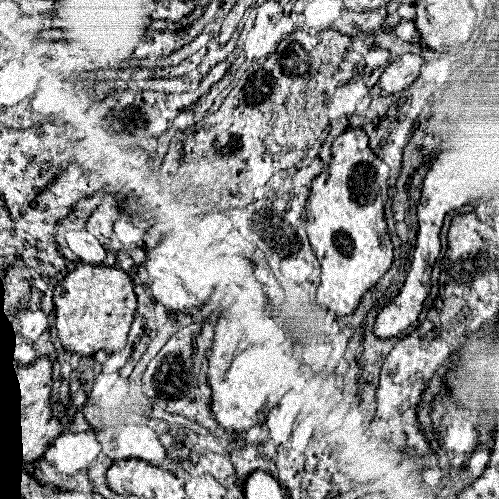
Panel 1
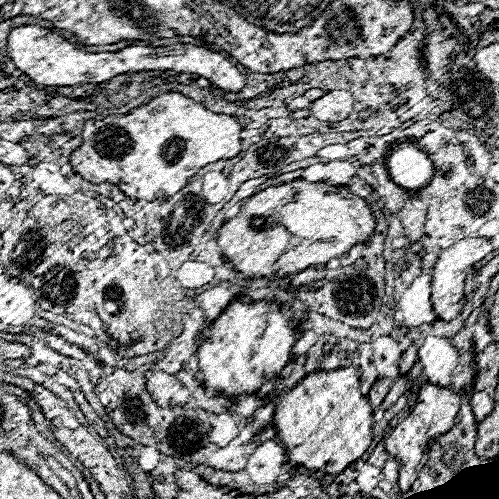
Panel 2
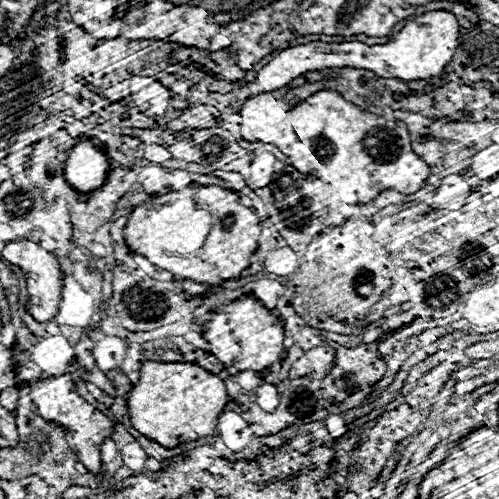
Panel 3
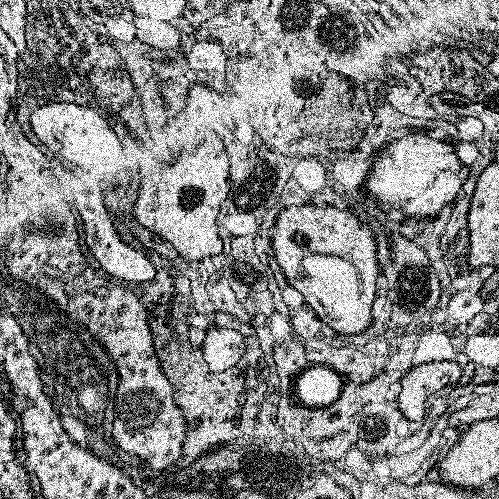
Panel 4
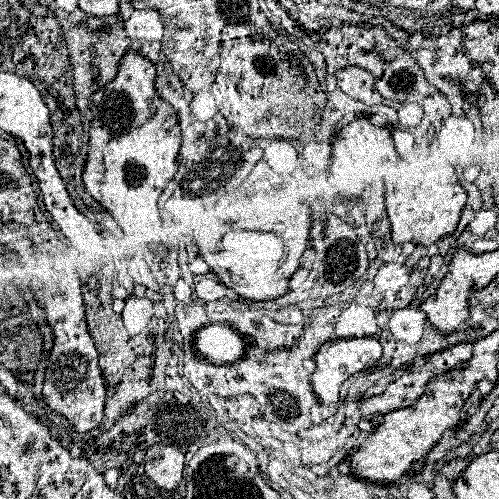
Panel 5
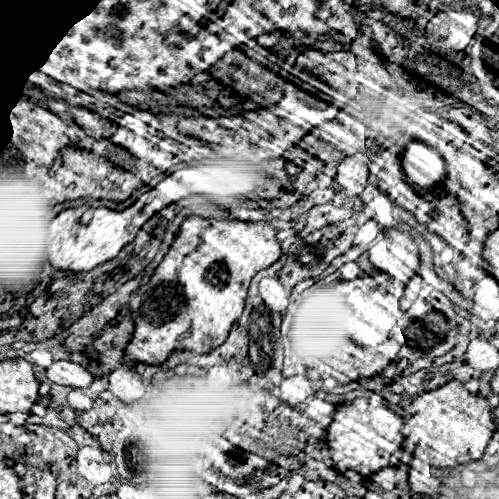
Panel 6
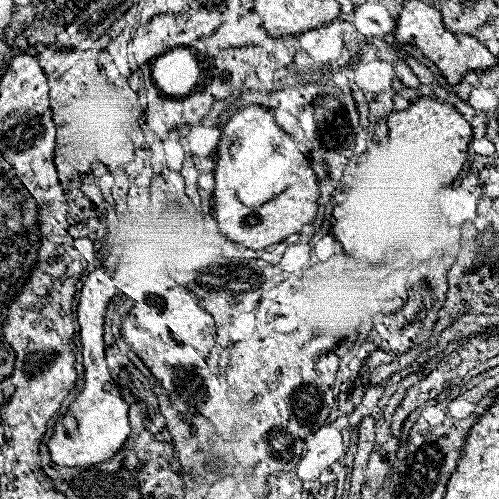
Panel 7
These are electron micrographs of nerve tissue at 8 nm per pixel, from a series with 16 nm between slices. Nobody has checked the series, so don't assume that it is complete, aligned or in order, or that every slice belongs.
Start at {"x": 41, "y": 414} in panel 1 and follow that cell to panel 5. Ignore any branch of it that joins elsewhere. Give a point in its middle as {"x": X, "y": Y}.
{"x": 468, "y": 272}

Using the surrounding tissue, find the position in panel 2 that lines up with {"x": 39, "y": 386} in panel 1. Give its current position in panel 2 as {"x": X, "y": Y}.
{"x": 406, "y": 435}

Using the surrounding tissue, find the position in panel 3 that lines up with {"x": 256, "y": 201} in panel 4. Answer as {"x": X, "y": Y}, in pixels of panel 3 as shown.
{"x": 277, "y": 196}

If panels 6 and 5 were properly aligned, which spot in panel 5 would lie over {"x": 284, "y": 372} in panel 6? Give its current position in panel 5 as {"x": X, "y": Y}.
{"x": 258, "y": 165}

